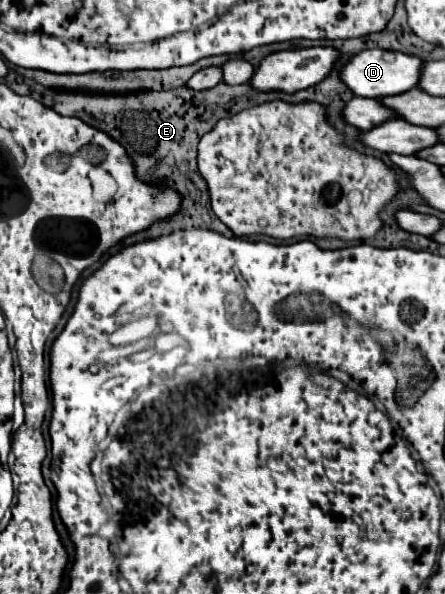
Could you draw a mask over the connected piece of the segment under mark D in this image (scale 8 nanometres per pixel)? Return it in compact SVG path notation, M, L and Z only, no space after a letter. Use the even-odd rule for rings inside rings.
M365 49L349 59L349 63L341 71L341 79L355 95L381 99L397 93L407 93L409 89L419 87L421 69L423 69L423 61L415 55L387 51L387 49ZM377 93L385 93L385 95L377 95Z

